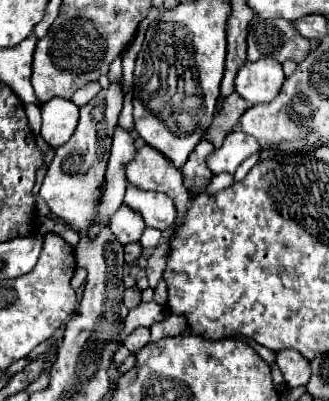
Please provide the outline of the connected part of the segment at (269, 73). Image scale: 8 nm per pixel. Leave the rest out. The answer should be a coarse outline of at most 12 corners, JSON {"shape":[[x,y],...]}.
{"shape":[[272,58],[246,62],[234,90],[248,104],[278,96],[282,64]]}

